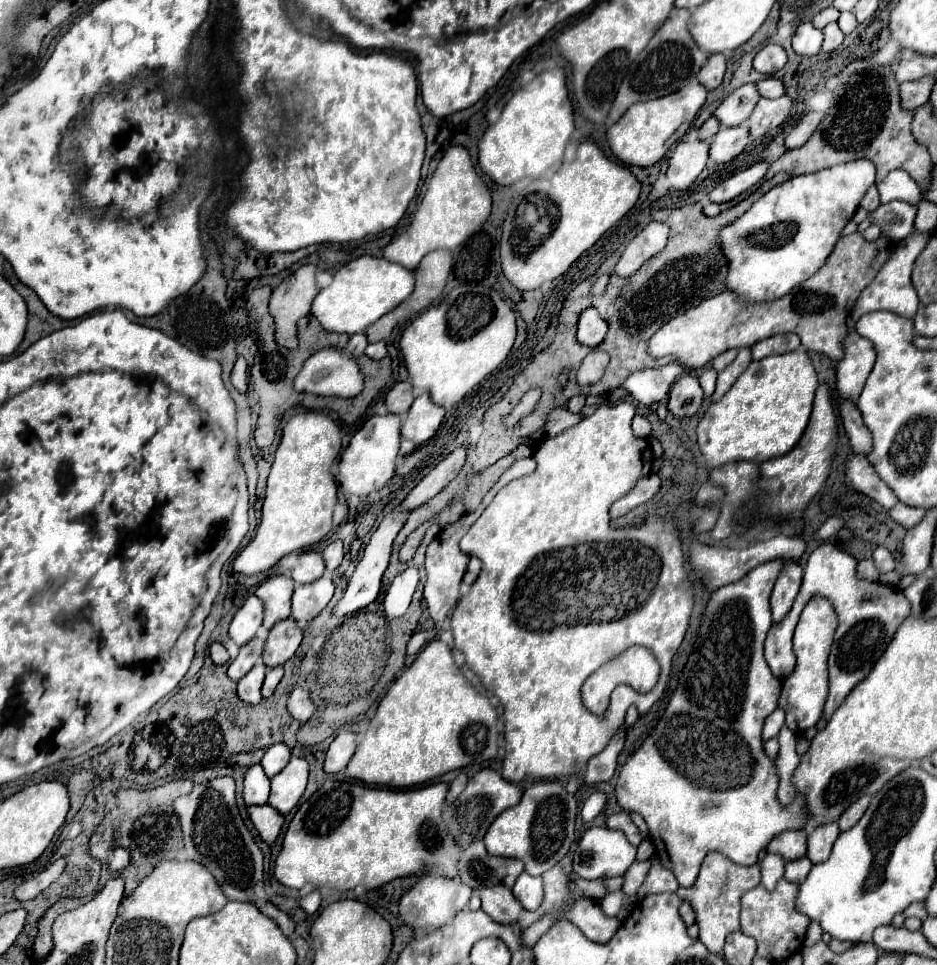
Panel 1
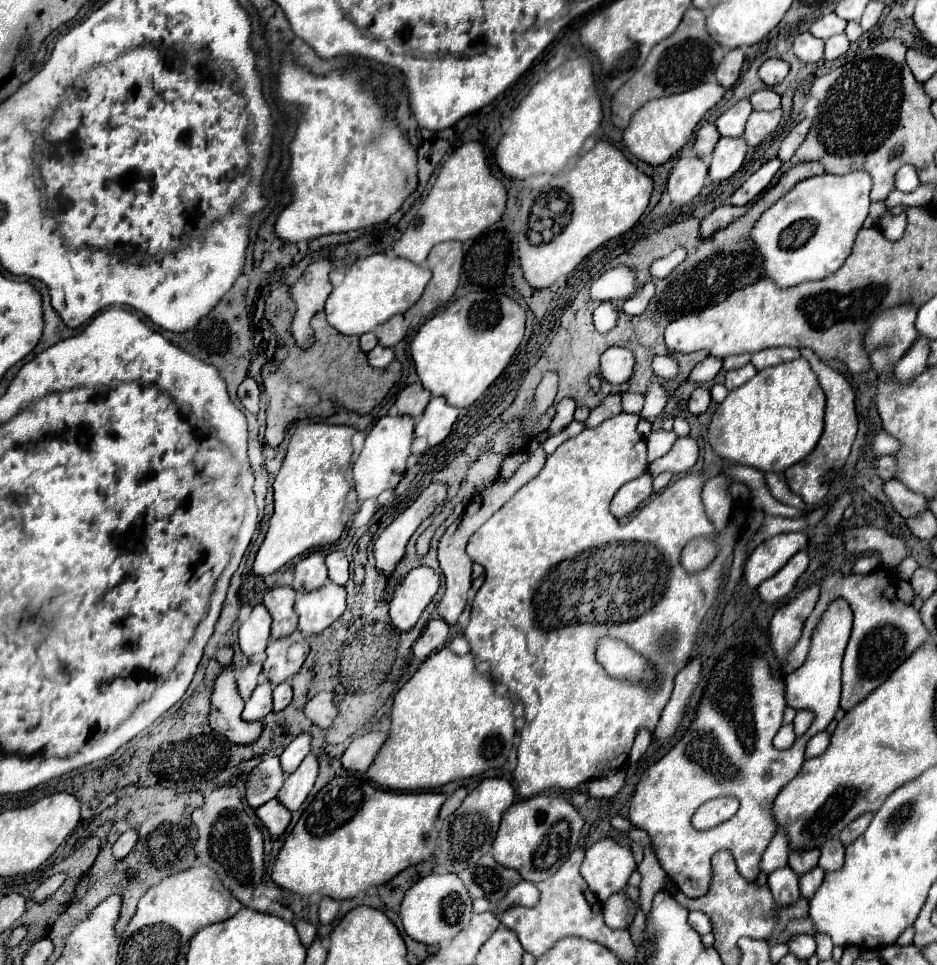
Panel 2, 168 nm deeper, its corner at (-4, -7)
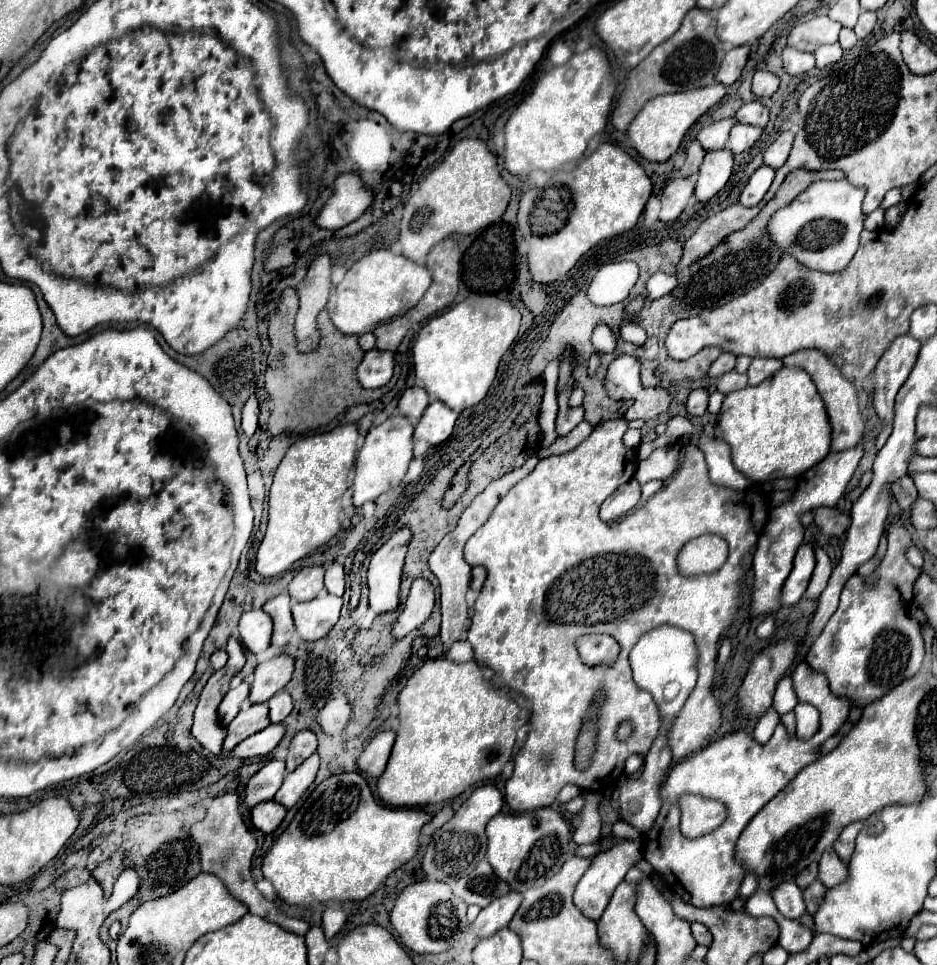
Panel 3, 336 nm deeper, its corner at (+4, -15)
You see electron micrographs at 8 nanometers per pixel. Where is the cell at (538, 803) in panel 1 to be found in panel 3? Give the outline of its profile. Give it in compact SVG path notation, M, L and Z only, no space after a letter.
M537 808L523 814L497 814L487 824L487 860L495 874L505 880L511 890L525 892L531 886L545 884L555 876L567 860L571 828L553 808Z

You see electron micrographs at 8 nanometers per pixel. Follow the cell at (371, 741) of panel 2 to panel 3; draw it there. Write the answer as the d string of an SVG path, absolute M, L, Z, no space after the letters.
M391 730L375 734L373 740L365 746L361 756L357 758L357 768L367 776L373 776L373 778L381 776L381 770L385 770L385 764L389 760L393 742L395 742L395 732Z

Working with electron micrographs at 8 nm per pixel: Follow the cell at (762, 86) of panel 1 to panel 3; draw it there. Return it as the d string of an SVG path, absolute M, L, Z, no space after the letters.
M755 100L755 102L743 104L743 106L737 110L735 116L737 116L739 122L745 122L745 124L753 124L753 126L765 128L765 124L769 122L769 108L763 106L759 100Z

